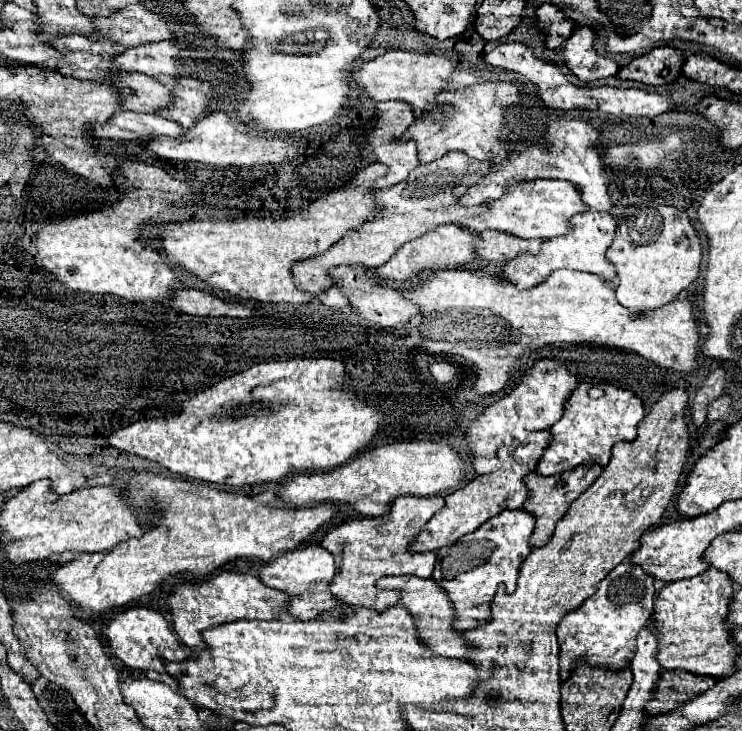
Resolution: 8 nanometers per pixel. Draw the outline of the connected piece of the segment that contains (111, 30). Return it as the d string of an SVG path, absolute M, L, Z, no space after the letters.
M142 4L126 6L124 10L94 20L94 26L100 30L92 34L94 38L108 38L118 42L122 48L132 48L140 44L156 44L162 40L174 38L174 26L162 14L148 10Z

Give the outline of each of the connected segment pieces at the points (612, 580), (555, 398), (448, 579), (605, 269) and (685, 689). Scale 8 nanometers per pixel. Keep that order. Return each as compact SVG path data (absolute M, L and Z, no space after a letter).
M626 558L618 564L598 586L596 592L582 602L580 608L568 612L556 628L560 644L560 678L566 680L574 662L584 660L592 666L606 666L612 670L626 668L636 652L638 630L654 612L654 578L650 578L638 564Z
M538 360L522 378L522 382L502 400L494 402L484 410L478 420L472 422L472 426L466 432L468 446L474 454L474 470L478 474L488 474L496 468L500 468L500 460L492 460L496 456L498 446L510 438L512 434L520 430L548 430L552 424L556 424L562 418L562 408L570 396L570 392L580 384L580 378L572 374L564 362L556 360Z
M510 510L494 516L490 522L482 524L470 536L462 536L452 546L438 550L438 562L432 578L448 592L454 608L456 622L454 628L472 630L490 622L490 604L496 596L500 584L506 586L506 592L516 590L518 568L522 560L532 552L530 534L534 528L534 514L526 510Z
M588 210L584 214L576 214L574 220L570 220L570 224L574 226L570 234L546 240L536 256L522 252L514 260L506 262L506 266L502 268L504 278L518 284L520 288L532 288L532 286L542 284L542 280L546 280L546 276L550 276L550 272L558 270L558 268L572 268L572 270L580 270L580 272L598 274L604 280L614 280L616 278L614 264L610 260L606 260L606 250L612 246L614 232L616 232L614 216L610 212Z
M664 670L656 690L656 698L650 704L646 704L646 712L648 714L672 712L674 708L688 704L700 692L710 690L716 682L718 678L712 676L698 676L684 670Z

